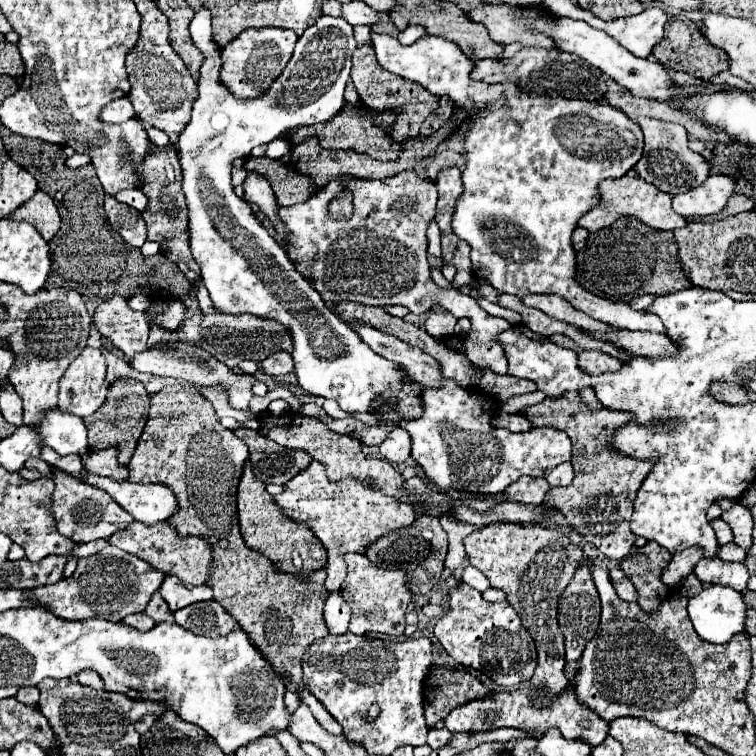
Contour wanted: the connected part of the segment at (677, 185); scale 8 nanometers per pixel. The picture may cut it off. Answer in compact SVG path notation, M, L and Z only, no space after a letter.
M638 118L638 126L644 132L644 154L634 168L640 178L668 192L670 196L676 196L700 186L710 176L710 164L704 160L704 156L690 150L684 126L652 118Z

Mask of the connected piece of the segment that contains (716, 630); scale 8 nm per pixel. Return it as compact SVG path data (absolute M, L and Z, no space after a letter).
M719 584L704 588L698 596L688 600L688 614L694 624L694 630L700 638L708 640L710 644L728 644L732 636L744 632L746 624L746 604L742 602L742 594L732 588Z

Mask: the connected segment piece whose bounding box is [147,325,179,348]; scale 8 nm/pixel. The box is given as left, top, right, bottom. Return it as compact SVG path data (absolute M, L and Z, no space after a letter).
M155 325L150 326L147 346L151 348L154 344L157 344L160 340L168 340L170 342L179 341L178 332L167 332Z

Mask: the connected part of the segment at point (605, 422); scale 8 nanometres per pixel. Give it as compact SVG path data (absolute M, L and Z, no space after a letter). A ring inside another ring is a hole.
M566 392L558 398L544 398L540 404L526 408L524 416L528 416L532 426L554 426L558 430L564 430L572 440L574 480L570 486L552 488L552 498L544 500L544 504L558 508L576 528L576 532L582 534L586 542L594 544L606 558L624 558L636 540L630 530L632 500L640 484L644 482L644 476L648 476L652 464L656 462L620 456L620 452L612 452L612 448L608 448L608 436L612 436L612 428L628 424L632 416L628 416L628 412L610 412L608 408L590 410L580 400L578 392Z

